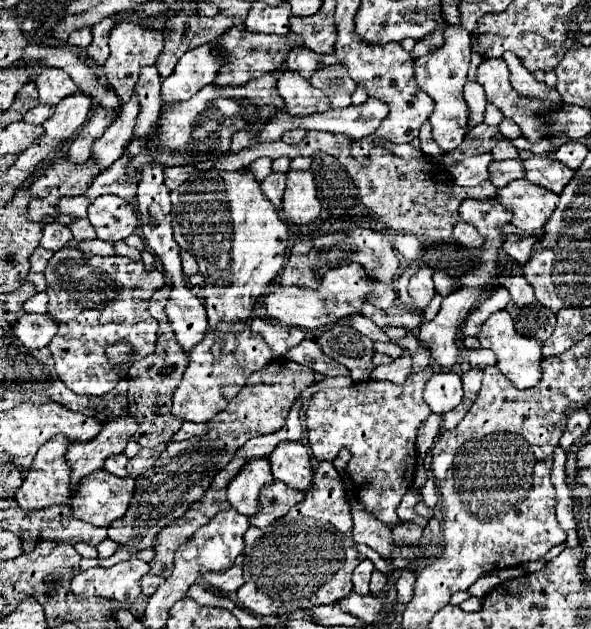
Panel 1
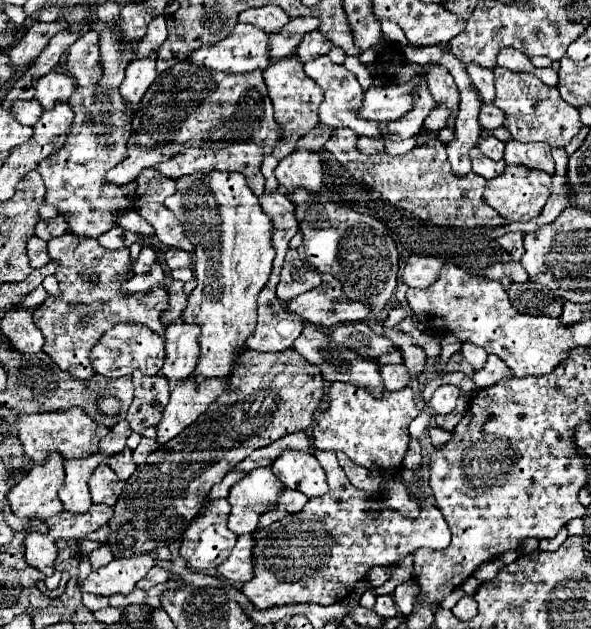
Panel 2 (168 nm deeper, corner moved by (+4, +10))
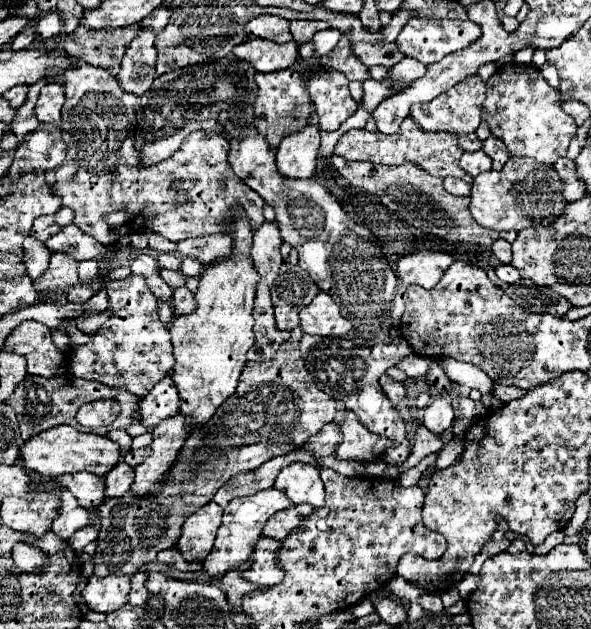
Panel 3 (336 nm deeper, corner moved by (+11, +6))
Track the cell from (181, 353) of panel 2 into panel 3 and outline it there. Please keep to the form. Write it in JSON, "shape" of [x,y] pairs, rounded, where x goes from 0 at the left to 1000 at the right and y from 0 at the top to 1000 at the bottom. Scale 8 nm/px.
{"shape":[[[286,595],[272,610],[266,610],[266,617],[259,617],[259,623],[252,623],[252,630],[239,636],[235,671],[245,680],[262,680],[269,671],[296,661],[299,655],[303,655],[303,630],[299,617],[293,617],[293,604]]]}

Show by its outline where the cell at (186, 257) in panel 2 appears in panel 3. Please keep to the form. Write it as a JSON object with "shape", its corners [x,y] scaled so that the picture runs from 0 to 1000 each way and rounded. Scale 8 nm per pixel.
{"shape":[[[283,401],[283,404],[269,404],[269,407],[266,407],[266,423],[269,423],[269,426],[286,426],[286,429],[303,429],[306,413],[303,413],[299,404]]]}

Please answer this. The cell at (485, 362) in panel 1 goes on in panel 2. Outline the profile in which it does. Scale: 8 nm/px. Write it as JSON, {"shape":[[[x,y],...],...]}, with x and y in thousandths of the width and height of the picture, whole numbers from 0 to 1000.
{"shape":[[[826,563],[826,572],[822,572],[819,585],[802,588],[799,604],[802,604],[802,610],[809,617],[819,617],[819,614],[826,614],[826,610],[832,610],[832,607],[839,607],[839,604],[846,604],[853,598],[866,598],[863,585],[846,569],[839,569],[836,563]]]}

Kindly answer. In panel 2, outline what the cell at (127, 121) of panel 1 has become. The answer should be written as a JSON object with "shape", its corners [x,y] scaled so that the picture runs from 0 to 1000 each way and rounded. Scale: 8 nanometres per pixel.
{"shape":[[[264,86],[237,95],[223,95],[213,108],[213,124],[203,134],[203,153],[217,162],[217,172],[227,178],[264,124]]]}

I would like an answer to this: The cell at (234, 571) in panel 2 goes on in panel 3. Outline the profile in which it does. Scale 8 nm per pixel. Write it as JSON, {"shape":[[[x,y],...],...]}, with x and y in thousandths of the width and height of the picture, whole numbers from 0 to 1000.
{"shape":[[[442,852],[428,874],[428,903],[415,906],[411,919],[431,928],[452,928],[452,932],[472,928],[482,919],[479,903],[469,897],[475,871],[479,871],[479,862]]]}

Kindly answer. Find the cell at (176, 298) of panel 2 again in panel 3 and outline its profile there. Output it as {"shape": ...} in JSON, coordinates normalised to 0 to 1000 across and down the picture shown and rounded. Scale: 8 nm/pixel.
{"shape":[[[313,455],[296,458],[296,467],[293,467],[293,496],[296,496],[296,502],[323,499],[330,490],[333,490],[333,483],[330,483],[327,467]]]}

